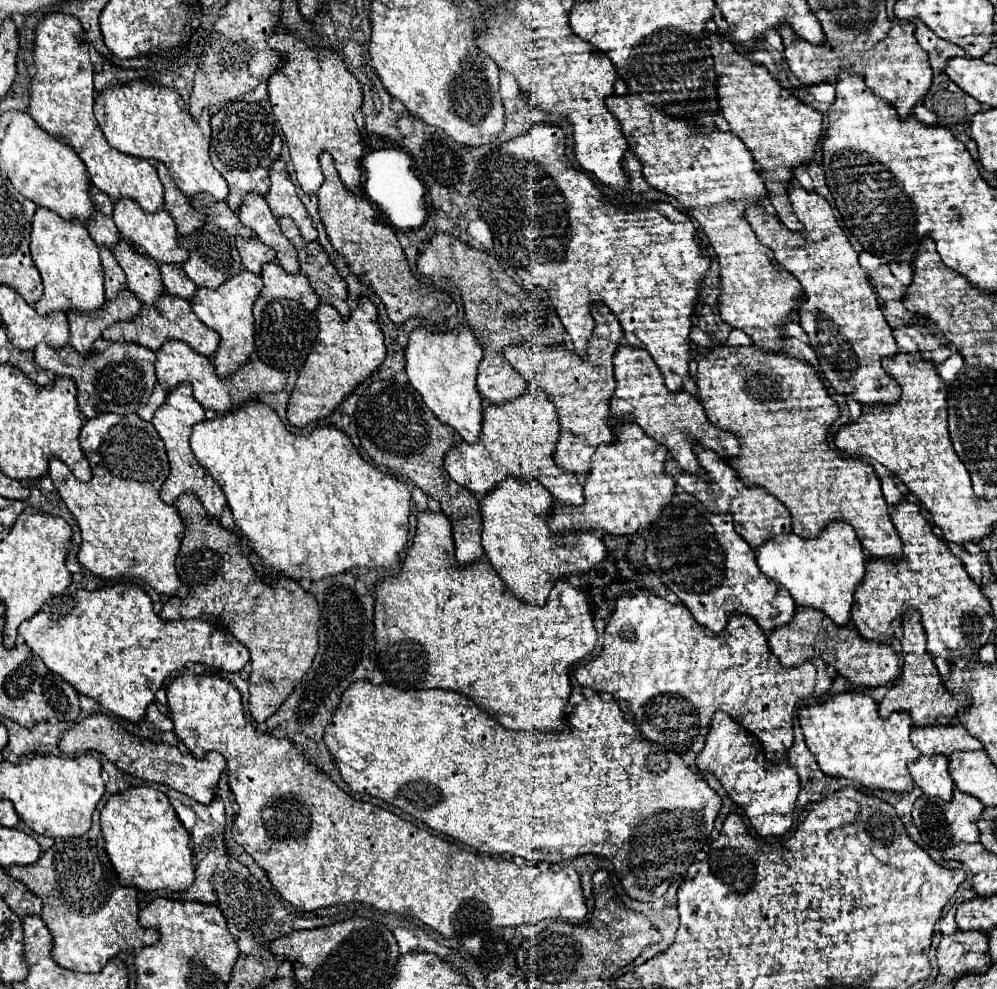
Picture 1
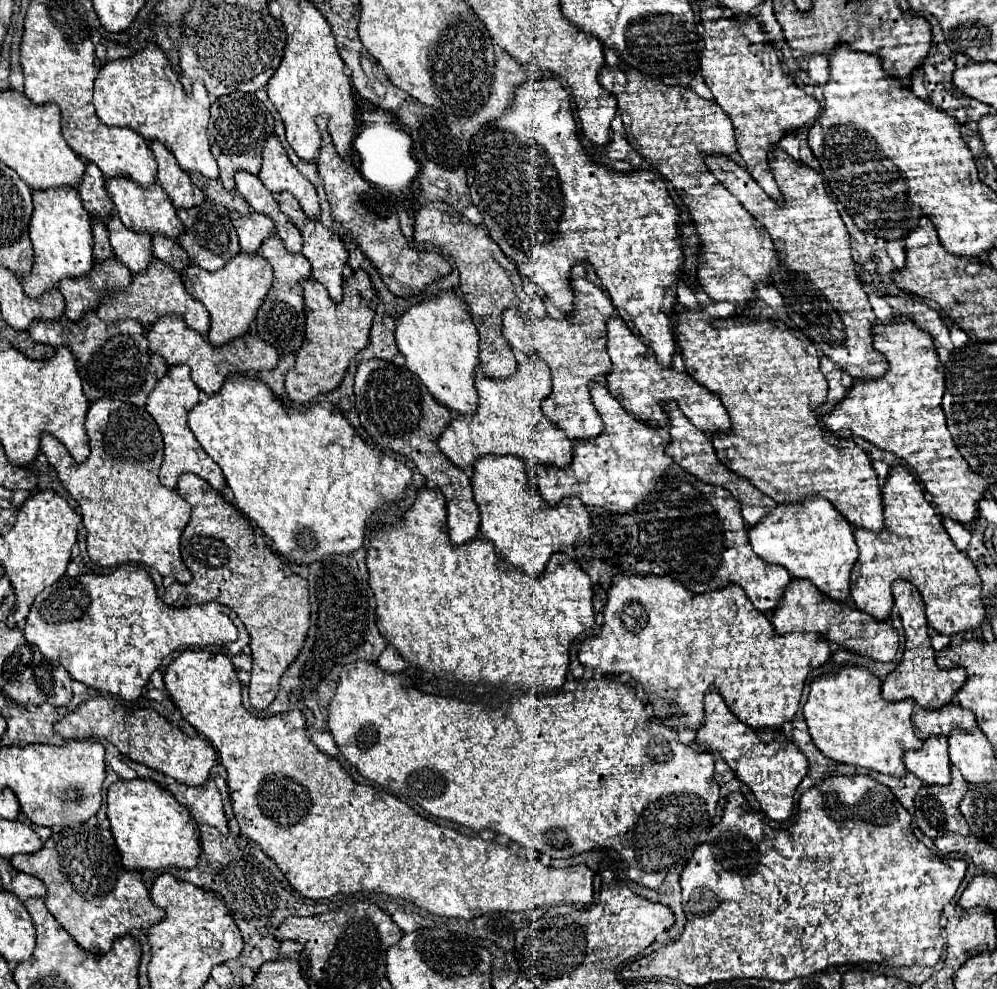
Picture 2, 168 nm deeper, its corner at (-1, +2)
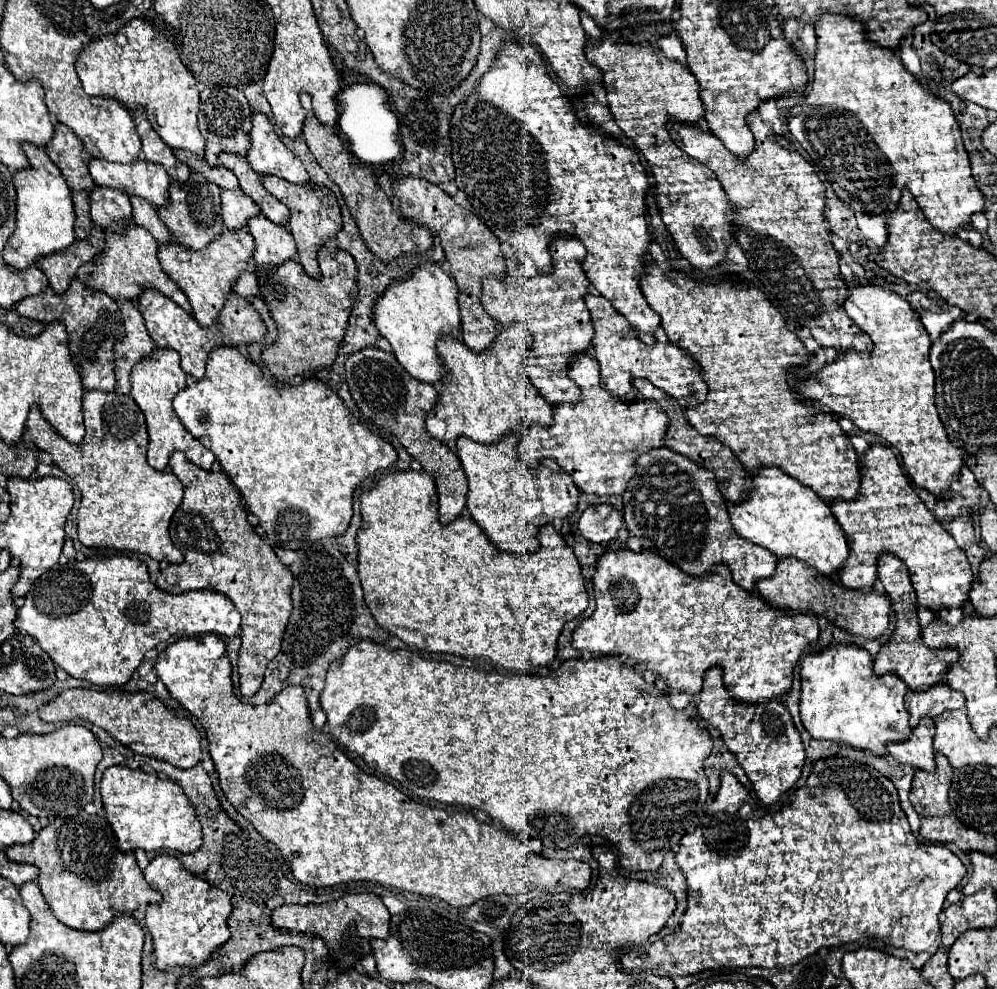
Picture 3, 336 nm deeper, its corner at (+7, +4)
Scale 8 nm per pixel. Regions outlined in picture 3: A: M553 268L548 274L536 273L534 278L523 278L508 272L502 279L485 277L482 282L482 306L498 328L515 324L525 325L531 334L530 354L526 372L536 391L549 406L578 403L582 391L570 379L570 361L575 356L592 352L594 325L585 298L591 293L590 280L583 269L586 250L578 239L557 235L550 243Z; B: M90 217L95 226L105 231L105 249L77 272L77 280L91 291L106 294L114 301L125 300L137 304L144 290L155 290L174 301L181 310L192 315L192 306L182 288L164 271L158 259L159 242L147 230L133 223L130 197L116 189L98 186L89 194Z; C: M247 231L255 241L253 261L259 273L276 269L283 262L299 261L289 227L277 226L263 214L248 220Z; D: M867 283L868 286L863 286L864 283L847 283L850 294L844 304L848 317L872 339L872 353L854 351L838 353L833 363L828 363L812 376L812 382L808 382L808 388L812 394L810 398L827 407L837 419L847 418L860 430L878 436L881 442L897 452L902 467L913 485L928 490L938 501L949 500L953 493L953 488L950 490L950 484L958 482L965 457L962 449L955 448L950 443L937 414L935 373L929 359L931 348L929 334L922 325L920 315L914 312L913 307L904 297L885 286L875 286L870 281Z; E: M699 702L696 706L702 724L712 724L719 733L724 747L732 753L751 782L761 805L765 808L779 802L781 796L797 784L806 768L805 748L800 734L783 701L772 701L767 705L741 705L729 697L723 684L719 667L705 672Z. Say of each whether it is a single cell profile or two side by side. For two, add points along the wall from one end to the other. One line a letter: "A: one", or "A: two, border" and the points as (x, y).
A: one
B: two, border (132, 221), (130, 220), (121, 232), (105, 231)
C: one
D: one
E: one

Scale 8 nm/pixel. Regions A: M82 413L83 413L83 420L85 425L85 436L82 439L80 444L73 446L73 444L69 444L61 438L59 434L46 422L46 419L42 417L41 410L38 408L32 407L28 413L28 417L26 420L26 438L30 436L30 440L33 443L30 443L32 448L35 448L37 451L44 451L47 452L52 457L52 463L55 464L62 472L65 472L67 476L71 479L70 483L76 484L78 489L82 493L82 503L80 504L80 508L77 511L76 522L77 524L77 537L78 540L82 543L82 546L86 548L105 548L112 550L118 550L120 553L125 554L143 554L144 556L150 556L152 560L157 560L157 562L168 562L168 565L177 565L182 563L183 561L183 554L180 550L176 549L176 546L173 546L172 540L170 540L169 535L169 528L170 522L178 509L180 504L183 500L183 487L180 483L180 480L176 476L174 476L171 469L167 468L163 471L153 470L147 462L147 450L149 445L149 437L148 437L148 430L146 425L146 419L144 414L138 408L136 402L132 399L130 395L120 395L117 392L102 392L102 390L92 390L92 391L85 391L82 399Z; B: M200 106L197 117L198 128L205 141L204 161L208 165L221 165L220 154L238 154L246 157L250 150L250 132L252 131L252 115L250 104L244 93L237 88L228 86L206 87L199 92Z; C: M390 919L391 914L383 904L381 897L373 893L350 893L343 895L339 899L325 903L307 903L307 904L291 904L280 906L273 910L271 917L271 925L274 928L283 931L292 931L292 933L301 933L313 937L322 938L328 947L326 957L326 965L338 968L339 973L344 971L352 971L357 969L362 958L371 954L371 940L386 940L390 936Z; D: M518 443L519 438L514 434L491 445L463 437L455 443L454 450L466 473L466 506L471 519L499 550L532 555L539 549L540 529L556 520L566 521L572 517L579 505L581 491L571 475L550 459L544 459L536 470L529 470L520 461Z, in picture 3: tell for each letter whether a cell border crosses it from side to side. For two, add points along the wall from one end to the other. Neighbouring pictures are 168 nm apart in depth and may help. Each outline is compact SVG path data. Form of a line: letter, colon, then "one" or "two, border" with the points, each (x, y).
A: one
B: one
C: one
D: one

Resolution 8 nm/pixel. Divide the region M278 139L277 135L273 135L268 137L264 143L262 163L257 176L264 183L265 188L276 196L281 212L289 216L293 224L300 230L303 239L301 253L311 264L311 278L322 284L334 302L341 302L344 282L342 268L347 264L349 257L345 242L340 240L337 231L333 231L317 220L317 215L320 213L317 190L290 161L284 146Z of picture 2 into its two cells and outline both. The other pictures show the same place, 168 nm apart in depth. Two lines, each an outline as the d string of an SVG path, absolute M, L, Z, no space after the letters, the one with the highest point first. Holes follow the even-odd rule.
M273 135L264 143L262 163L257 176L273 195L277 196L285 191L293 194L305 215L308 215L309 219L317 219L320 213L317 190L290 161L284 146L278 139L277 135Z
M282 192L276 196L276 199L279 201L281 212L289 216L293 224L300 230L303 239L301 253L306 256L311 264L311 278L322 284L322 287L326 289L334 302L341 302L344 282L342 268L347 264L349 257L345 242L340 240L337 231L324 226L320 220L309 219L308 215L305 215L304 210L301 209L296 197L290 192Z

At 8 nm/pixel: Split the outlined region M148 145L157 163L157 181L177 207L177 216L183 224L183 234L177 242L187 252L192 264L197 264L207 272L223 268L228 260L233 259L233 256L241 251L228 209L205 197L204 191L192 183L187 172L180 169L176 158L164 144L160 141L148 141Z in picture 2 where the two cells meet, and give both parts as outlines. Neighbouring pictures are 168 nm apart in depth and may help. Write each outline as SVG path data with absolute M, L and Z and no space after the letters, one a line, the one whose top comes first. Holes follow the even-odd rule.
M148 141L157 163L157 181L164 188L175 207L198 207L205 195L201 188L192 183L187 172L180 169L172 152L160 141Z
M205 197L198 207L177 207L177 216L183 224L183 234L177 242L187 252L192 264L197 264L207 272L214 272L223 268L228 260L241 251L236 229L224 205L213 203L209 197Z

